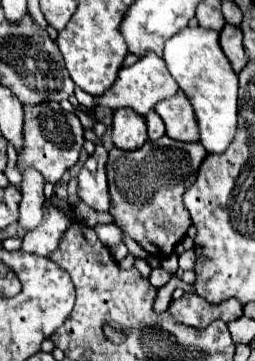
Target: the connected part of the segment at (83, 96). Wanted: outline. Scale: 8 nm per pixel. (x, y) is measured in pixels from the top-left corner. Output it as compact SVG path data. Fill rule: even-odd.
M79 87L75 89L75 97L77 97L77 101L79 101L79 105L81 107L85 107L85 109L89 109L89 111L95 111L99 105L97 105L97 101L95 101L95 97L93 95L89 95L89 93L85 93L85 91L81 91Z

